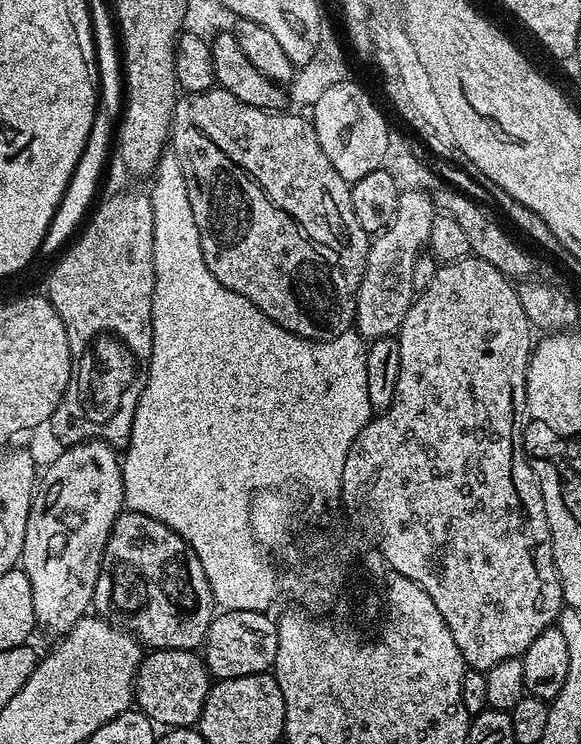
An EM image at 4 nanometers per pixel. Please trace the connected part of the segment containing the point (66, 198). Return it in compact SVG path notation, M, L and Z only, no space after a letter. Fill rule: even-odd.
M96 62L99 74L99 85L97 91L97 102L94 116L94 125L90 130L90 136L86 142L86 150L82 152L82 157L78 160L78 166L68 183L66 194L63 195L62 202L59 203L58 210L55 211L43 242L40 243L40 252L45 254L59 253L63 246L75 235L75 232L85 221L89 210L93 207L92 200L96 194L102 168L106 164L110 144L114 142L116 125L123 113L123 73L122 62ZM108 68L108 70L106 70ZM114 68L114 70L110 70Z

